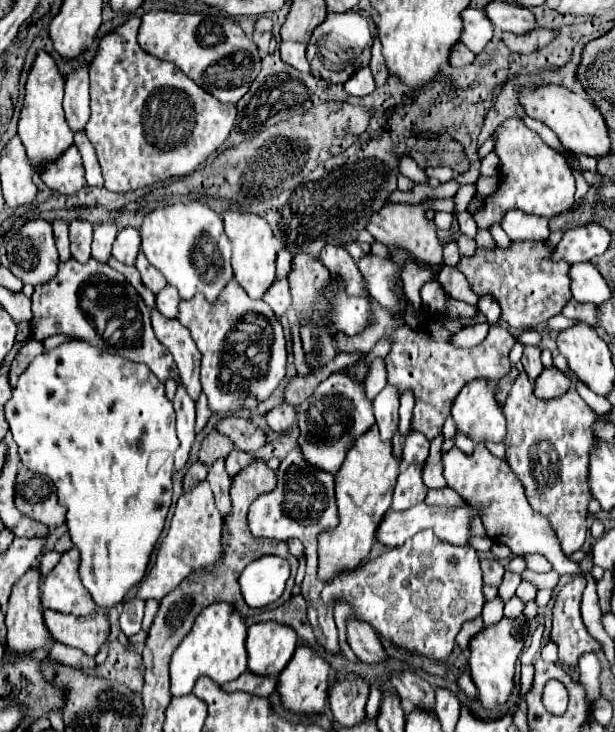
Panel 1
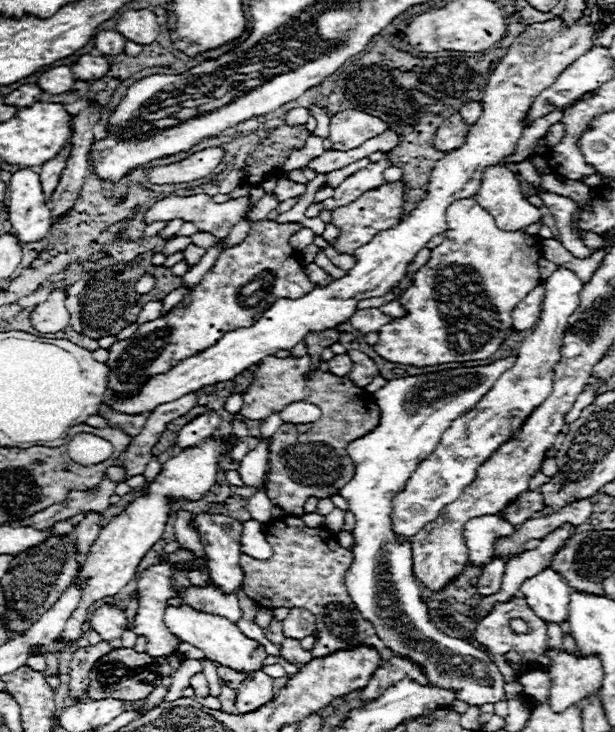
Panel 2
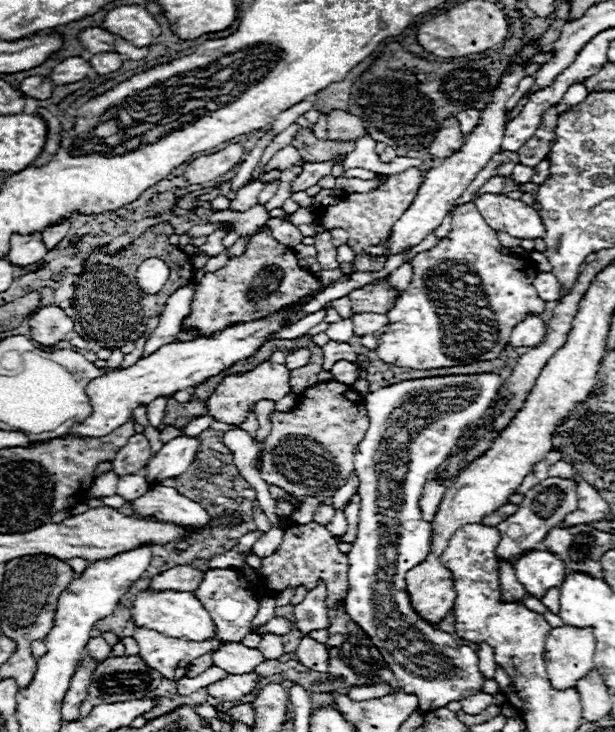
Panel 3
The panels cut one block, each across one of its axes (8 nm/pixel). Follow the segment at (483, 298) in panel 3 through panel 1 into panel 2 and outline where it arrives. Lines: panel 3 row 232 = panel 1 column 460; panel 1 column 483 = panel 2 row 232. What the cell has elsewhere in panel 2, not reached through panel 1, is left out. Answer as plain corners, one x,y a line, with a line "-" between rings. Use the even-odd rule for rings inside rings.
474,198
448,206
446,222
444,242
430,252
430,260
400,296
406,316
394,318
378,332
374,352
388,362
422,368
490,358
512,332
514,306
540,284
536,236
500,230

